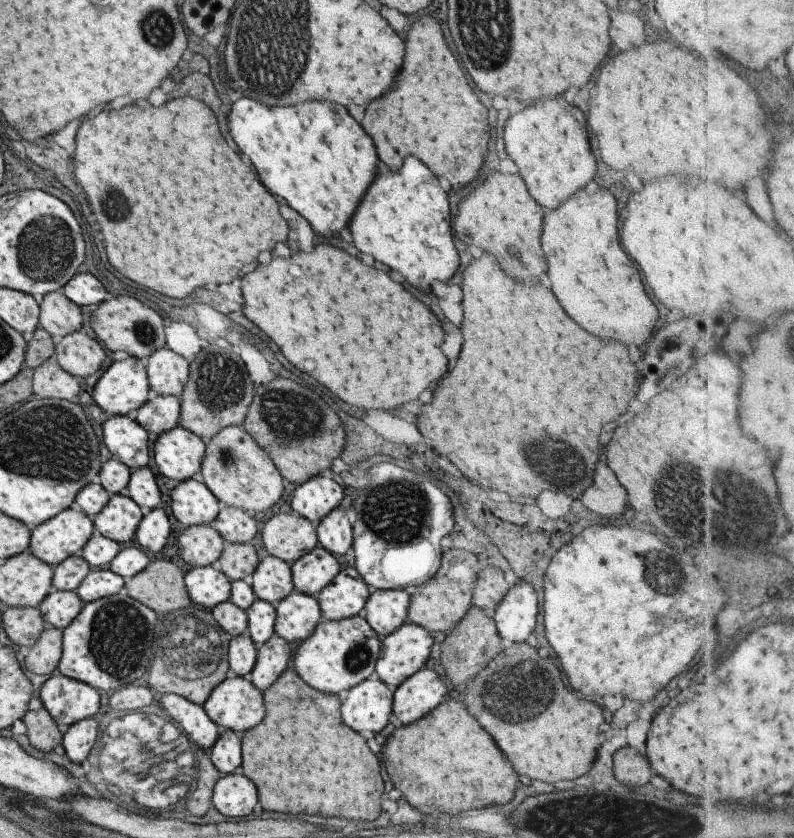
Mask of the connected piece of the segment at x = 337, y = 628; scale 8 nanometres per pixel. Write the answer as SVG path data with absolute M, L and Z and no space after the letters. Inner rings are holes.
M363 613L342 619L341 621L324 621L317 624L314 632L300 644L292 661L298 676L317 691L334 693L342 690L350 690L353 686L360 684L375 672L375 664L382 652L382 641L376 631L368 624Z

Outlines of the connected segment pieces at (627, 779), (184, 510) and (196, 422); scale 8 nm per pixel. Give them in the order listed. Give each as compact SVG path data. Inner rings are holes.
M626 746L613 756L613 773L620 785L640 788L650 782L652 768L649 759L636 749Z
M199 478L171 484L171 499L174 518L187 527L209 525L222 509L222 504Z
M212 344L190 362L188 384L181 394L179 425L206 441L216 436L223 428L242 426L255 394L254 384L240 356L230 352L228 348L224 350L224 346L222 350L218 348L220 346Z

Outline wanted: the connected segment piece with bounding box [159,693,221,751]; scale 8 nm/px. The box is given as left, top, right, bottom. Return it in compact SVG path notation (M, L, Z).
M166 693L159 696L161 705L169 714L169 720L172 720L180 726L182 730L189 736L189 740L197 746L197 748L210 750L216 744L217 738L220 736L221 728L206 714L203 706L190 702L187 698L177 695L176 693Z

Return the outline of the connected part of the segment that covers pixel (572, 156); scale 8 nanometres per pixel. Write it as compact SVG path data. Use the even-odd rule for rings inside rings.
M564 98L540 100L512 116L504 128L508 156L516 162L519 176L544 212L556 210L596 176L596 159L590 150L584 114Z

